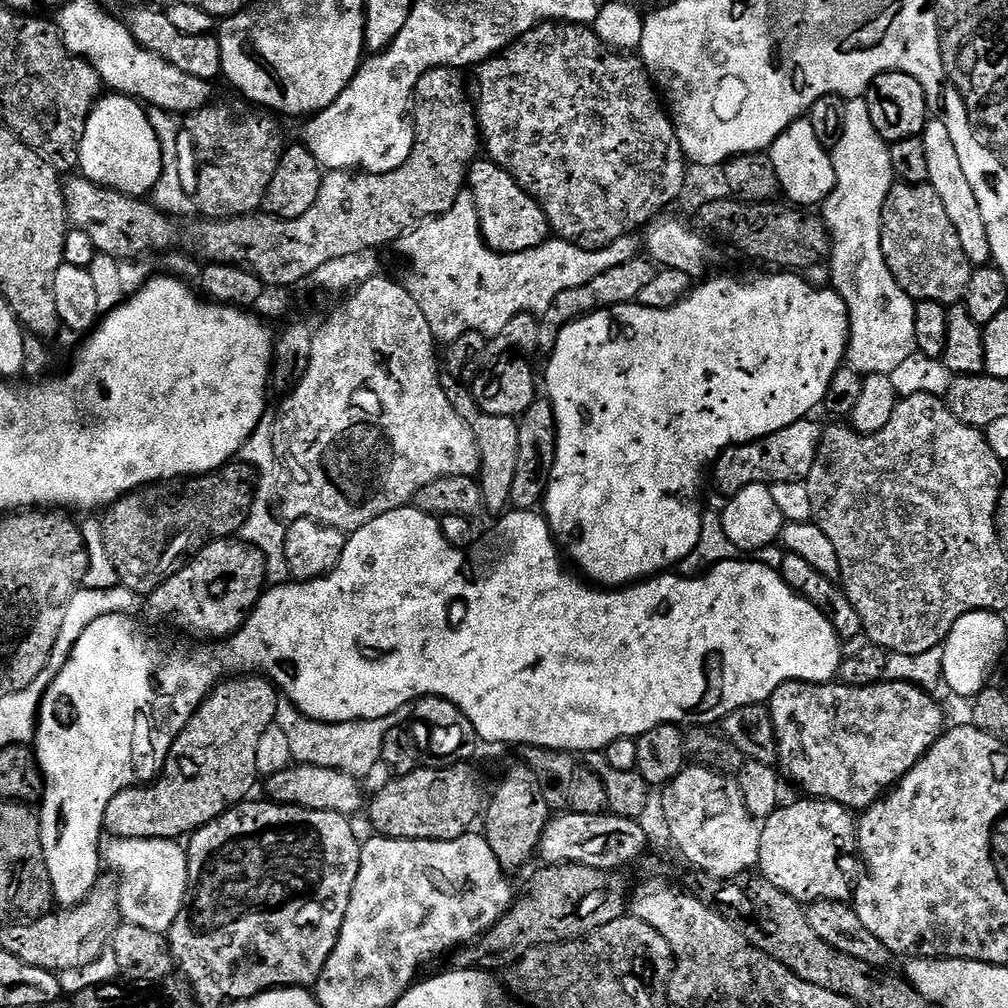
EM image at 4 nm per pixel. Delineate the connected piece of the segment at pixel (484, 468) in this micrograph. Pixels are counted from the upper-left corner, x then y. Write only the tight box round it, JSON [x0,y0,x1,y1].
[443,375,519,514]

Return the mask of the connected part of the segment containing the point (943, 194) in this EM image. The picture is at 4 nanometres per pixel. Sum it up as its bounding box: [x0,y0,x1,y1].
[922,118,992,266]

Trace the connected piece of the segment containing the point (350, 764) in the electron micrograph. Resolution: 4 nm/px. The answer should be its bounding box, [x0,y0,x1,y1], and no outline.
[276,698,413,778]

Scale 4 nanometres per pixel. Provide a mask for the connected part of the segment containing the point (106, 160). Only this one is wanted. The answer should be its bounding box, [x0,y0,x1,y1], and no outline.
[79,93,161,198]

